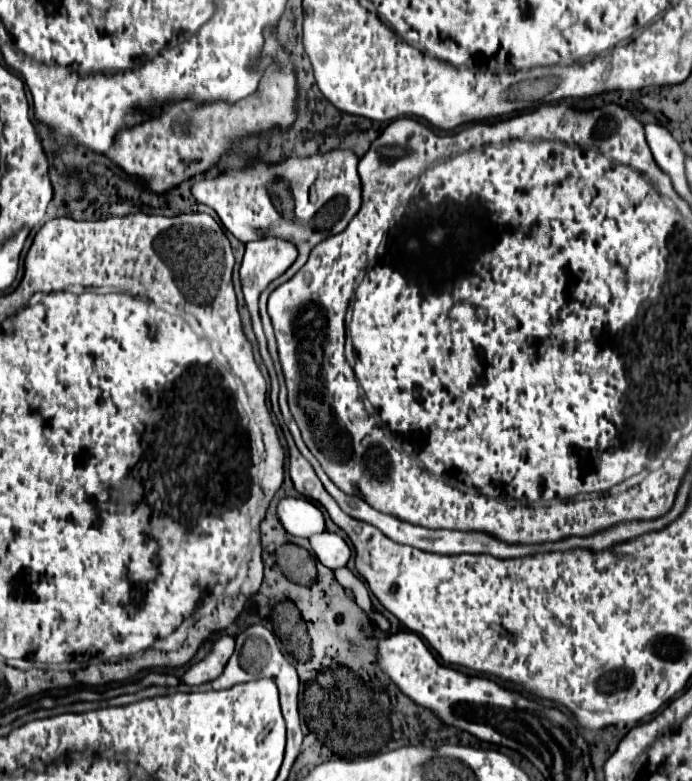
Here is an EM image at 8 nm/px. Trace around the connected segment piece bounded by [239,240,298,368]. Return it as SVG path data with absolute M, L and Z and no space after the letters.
M254 240L254 242L248 242L245 245L244 260L242 260L242 266L239 269L242 292L244 292L244 300L248 310L250 310L250 316L252 316L252 326L254 326L254 332L256 332L256 338L258 338L258 344L260 344L260 354L262 354L262 358L266 358L270 368L272 368L272 362L270 362L270 356L268 356L266 336L264 336L260 314L258 314L258 298L272 280L282 276L292 266L296 256L298 256L298 252L296 252L294 244L286 244L284 240L260 240L260 242Z

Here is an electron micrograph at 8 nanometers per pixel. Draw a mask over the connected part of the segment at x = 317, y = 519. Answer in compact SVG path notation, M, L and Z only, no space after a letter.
M284 498L278 504L278 516L292 536L310 538L326 530L322 510L306 498Z

